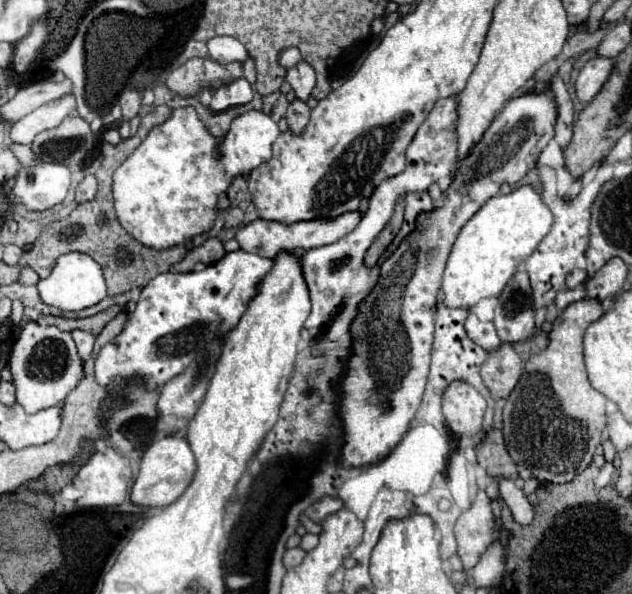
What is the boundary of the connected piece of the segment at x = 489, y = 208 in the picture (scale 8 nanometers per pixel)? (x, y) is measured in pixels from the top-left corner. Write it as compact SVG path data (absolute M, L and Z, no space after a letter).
M529 184L487 200L463 226L453 244L443 272L443 304L449 308L473 308L483 298L499 296L505 284L515 276L519 264L525 262L547 236L553 222L555 218L543 202L543 196Z

